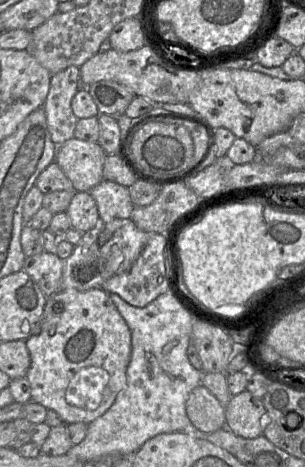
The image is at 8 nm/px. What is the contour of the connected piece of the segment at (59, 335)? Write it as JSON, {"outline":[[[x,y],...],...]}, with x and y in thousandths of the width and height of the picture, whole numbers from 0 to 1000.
{"outline":[[[338,617],[262,623],[197,619],[157,636],[128,711],[85,730],[102,779],[85,801],[102,829],[102,859],[184,880],[213,908],[298,906],[334,891],[374,863],[416,822],[416,786],[430,769],[426,704]]]}

